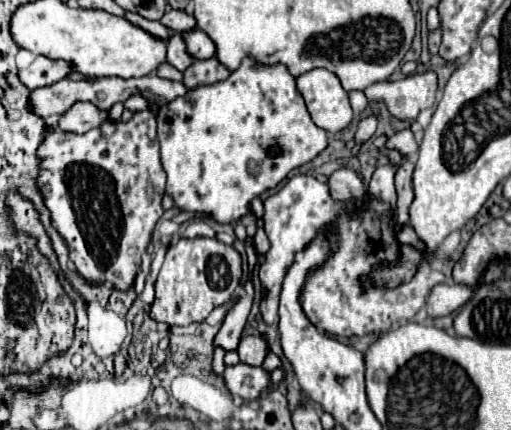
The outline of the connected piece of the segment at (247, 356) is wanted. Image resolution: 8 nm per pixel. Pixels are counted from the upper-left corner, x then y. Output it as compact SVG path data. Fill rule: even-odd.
M245 336L241 338L237 352L239 352L241 362L261 366L265 360L265 354L269 352L269 346L263 336Z

